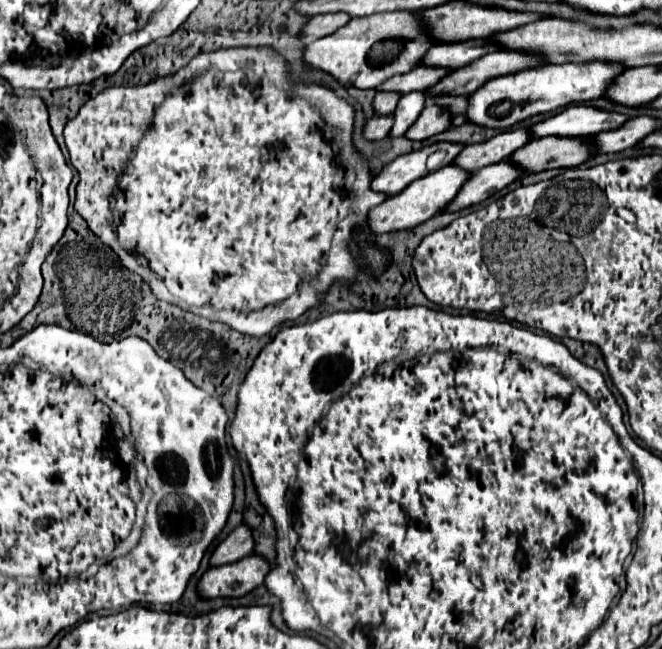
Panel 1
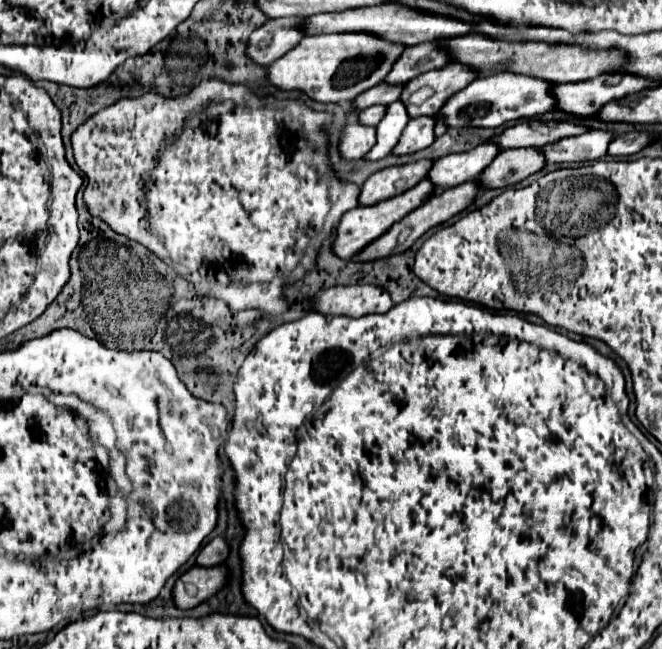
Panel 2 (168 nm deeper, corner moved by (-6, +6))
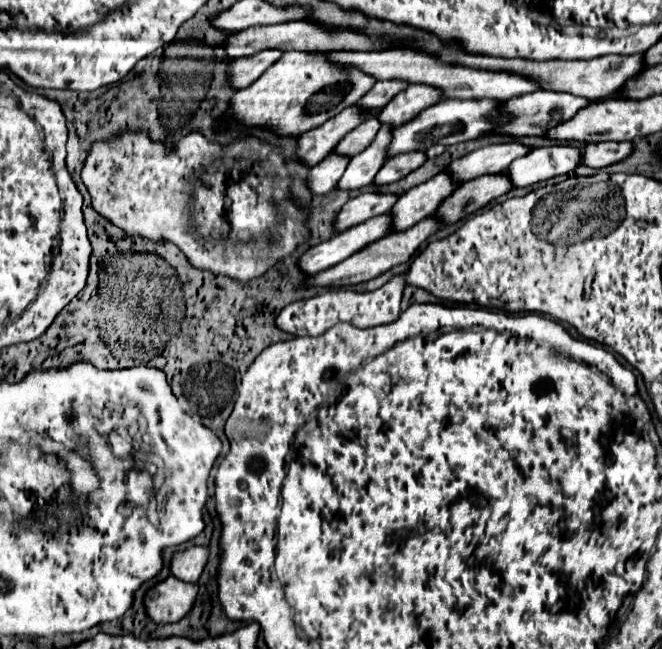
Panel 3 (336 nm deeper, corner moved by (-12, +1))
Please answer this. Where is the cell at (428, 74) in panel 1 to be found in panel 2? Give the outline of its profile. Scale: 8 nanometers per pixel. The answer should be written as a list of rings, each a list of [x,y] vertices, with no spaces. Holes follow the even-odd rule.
[[[382,82],[378,86],[372,86],[370,90],[362,92],[358,98],[354,98],[354,106],[358,110],[364,110],[368,106],[374,106],[374,104],[392,104],[394,100],[400,98],[402,94],[402,86],[404,84],[388,84],[388,82]]]

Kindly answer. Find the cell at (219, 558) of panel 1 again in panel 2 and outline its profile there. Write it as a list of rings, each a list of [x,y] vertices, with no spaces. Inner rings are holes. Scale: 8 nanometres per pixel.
[[[216,536],[210,540],[198,554],[198,566],[216,566],[222,564],[230,554],[228,540],[224,536]]]

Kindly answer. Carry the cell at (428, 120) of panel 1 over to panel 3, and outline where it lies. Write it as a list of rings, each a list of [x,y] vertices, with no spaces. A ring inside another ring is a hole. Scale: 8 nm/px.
[[[404,153],[400,157],[392,157],[392,161],[386,161],[378,175],[374,177],[376,185],[390,185],[400,179],[404,179],[408,173],[416,171],[426,161],[424,153]]]

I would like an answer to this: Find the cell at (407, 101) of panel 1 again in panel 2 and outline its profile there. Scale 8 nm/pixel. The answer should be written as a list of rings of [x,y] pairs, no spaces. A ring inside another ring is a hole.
[[[402,100],[394,102],[388,106],[388,112],[386,116],[382,118],[382,122],[376,126],[378,128],[378,136],[376,136],[376,144],[374,148],[366,154],[368,160],[380,160],[384,158],[386,154],[392,152],[394,144],[398,144],[404,128],[408,126],[410,122],[410,116],[406,112],[406,106]]]

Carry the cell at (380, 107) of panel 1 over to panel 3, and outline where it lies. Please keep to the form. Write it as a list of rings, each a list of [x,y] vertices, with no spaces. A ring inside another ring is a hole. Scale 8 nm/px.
[[[374,117],[372,119],[366,119],[364,123],[360,123],[356,129],[352,129],[350,133],[346,133],[342,137],[342,141],[334,147],[334,153],[352,157],[352,155],[364,151],[374,141],[378,129],[380,129],[380,123]]]

